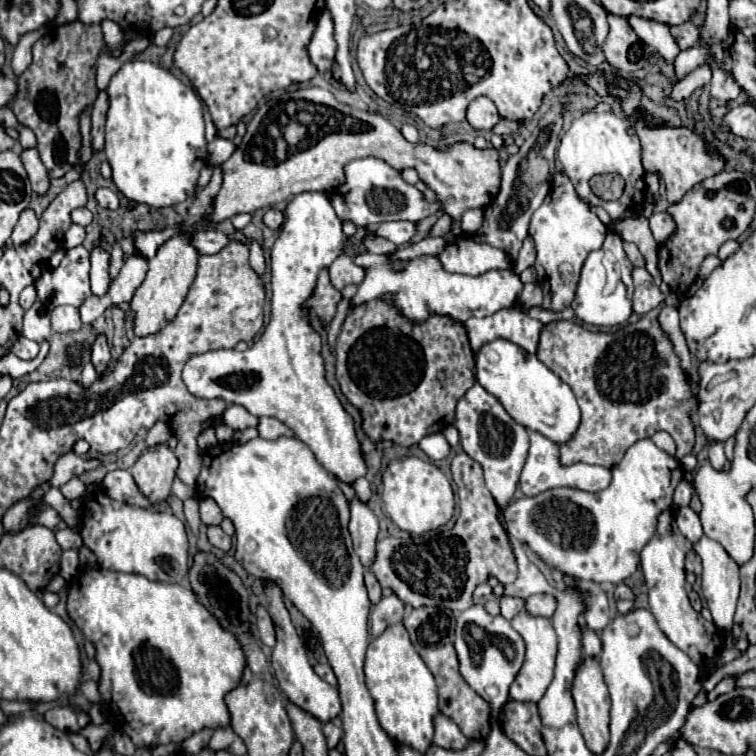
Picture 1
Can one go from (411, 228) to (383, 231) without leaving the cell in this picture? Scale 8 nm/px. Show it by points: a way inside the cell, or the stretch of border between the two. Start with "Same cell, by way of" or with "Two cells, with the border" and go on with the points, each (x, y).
Same cell, by way of (407, 225)

